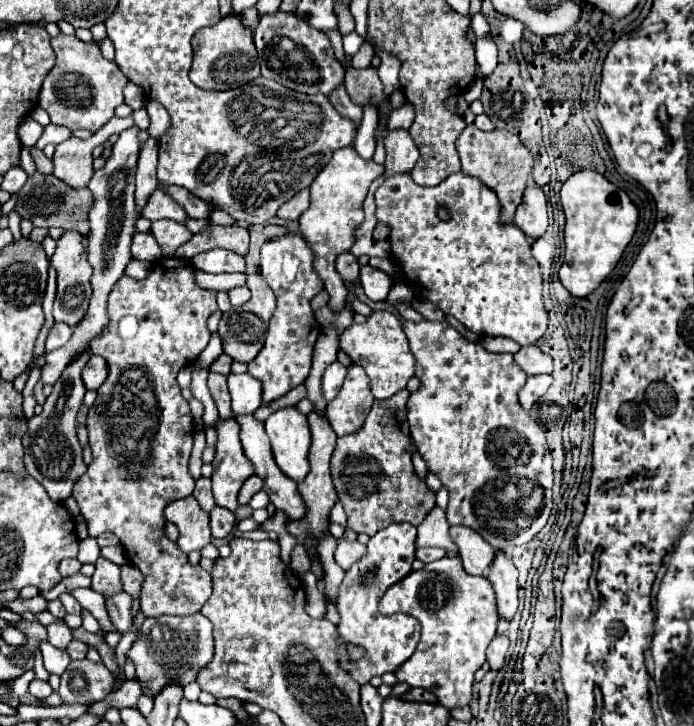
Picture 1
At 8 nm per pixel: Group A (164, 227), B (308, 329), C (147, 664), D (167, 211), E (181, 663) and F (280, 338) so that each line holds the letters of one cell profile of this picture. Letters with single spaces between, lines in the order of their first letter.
A
B F
C E
D

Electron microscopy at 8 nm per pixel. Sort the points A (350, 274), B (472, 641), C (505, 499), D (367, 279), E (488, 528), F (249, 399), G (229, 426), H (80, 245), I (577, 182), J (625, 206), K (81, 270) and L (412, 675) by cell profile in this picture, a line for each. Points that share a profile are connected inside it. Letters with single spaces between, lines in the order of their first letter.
A
B L
C E
D
F
G
H K
I J

